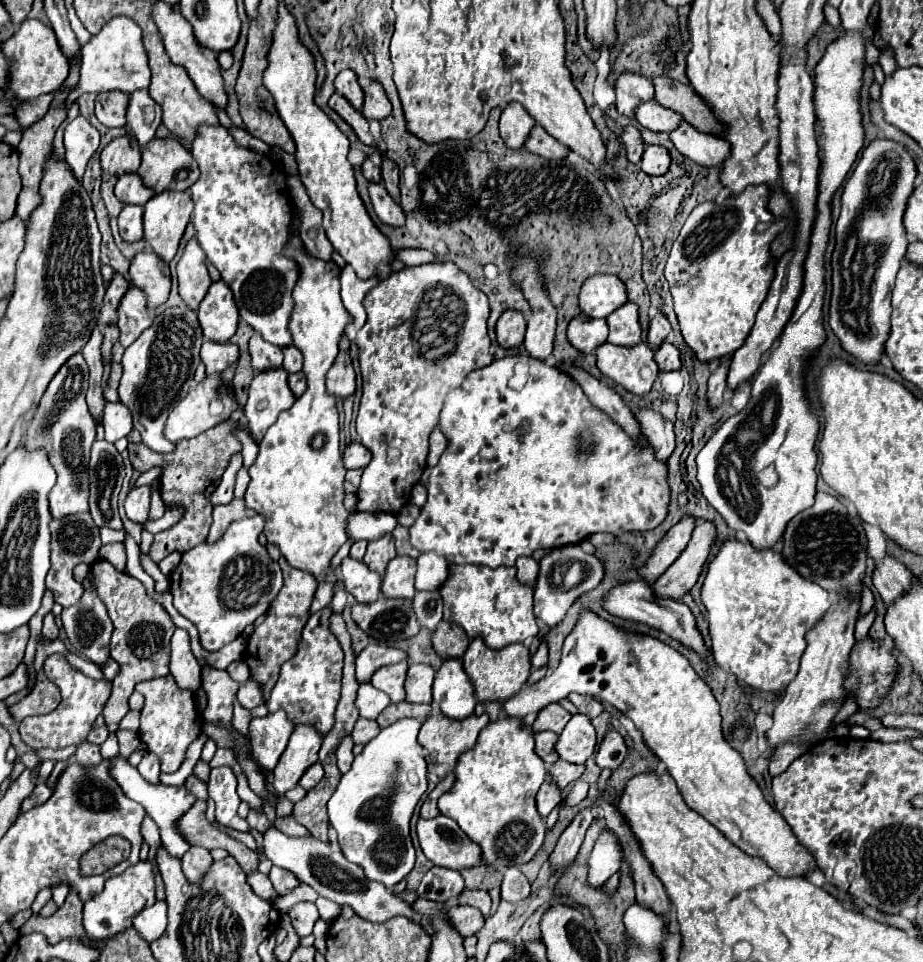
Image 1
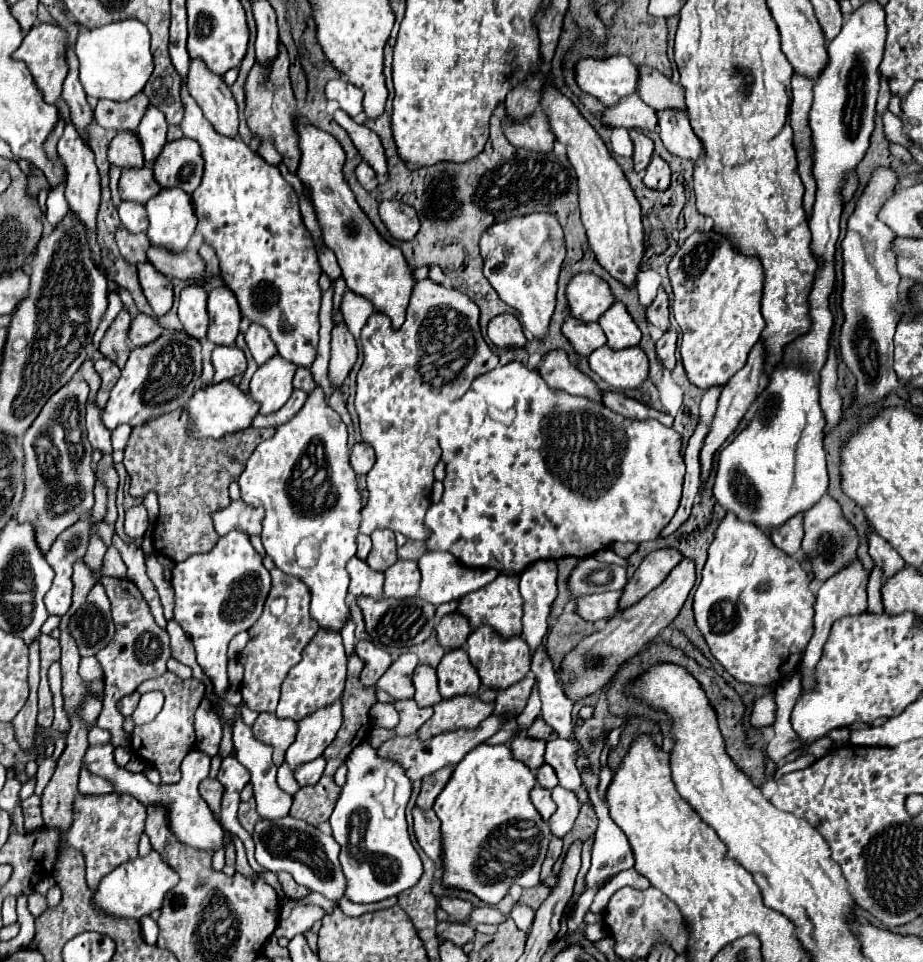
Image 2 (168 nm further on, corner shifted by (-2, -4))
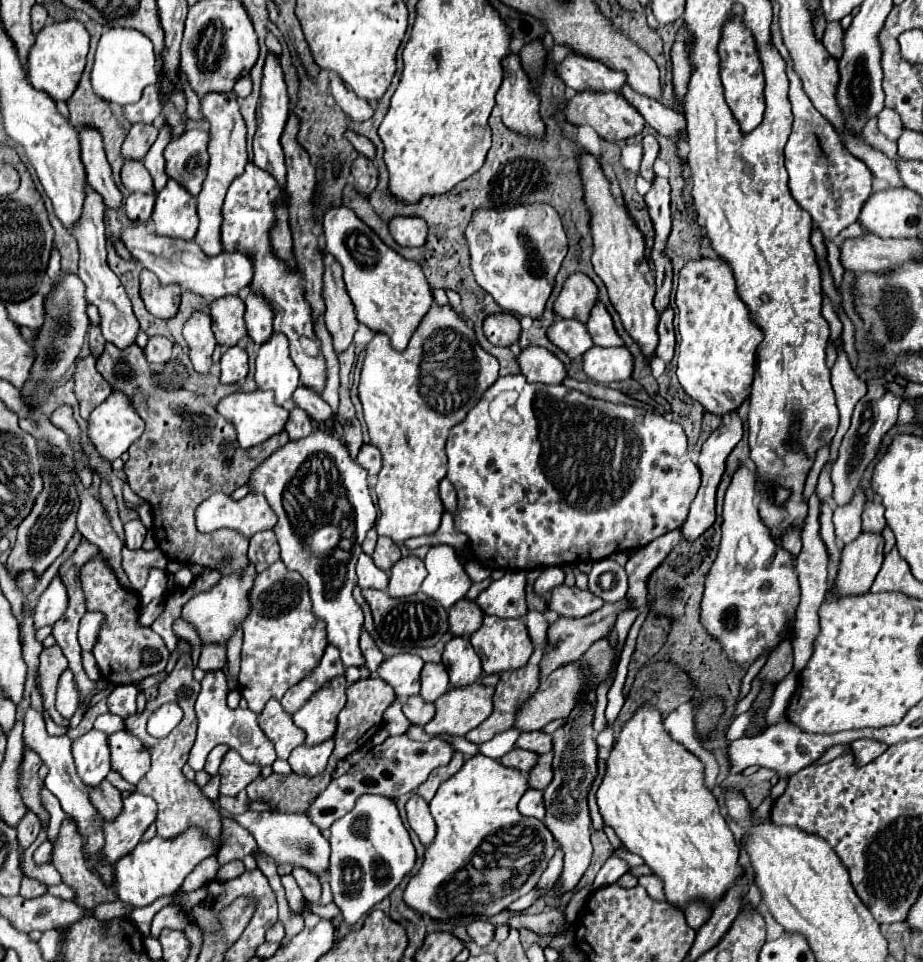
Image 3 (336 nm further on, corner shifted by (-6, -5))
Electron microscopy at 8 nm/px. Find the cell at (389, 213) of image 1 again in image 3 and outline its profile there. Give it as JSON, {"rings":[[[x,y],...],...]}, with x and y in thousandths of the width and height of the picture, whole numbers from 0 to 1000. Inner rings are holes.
{"rings":[[[430,223],[421,230],[421,240],[434,257],[456,257],[463,246],[463,232],[454,226]]]}

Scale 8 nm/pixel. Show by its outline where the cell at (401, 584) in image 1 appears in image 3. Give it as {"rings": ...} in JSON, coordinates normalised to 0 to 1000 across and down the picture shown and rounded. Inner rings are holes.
{"rings":[[[447,577],[434,579],[434,583],[430,583],[421,594],[419,616],[424,621],[447,619],[454,614],[460,600],[463,600],[463,594],[454,579],[447,579]]]}

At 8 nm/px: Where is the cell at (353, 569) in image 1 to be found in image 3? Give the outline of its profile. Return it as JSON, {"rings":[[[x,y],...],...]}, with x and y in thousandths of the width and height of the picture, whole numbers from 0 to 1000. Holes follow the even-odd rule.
{"rings":[[[391,575],[389,583],[387,583],[387,600],[389,600],[389,610],[391,612],[411,612],[415,614],[421,606],[421,598],[417,594],[413,594],[404,581],[395,575]]]}

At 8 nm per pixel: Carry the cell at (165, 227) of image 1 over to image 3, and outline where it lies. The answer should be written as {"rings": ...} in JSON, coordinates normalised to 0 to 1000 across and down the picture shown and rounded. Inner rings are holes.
{"rings":[[[183,186],[168,205],[166,234],[170,244],[207,251],[213,242],[213,207],[207,205],[192,188]]]}

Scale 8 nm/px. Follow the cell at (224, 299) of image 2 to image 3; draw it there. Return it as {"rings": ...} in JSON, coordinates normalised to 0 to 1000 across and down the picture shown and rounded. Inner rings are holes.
{"rings":[[[237,309],[237,313],[229,313],[226,321],[231,332],[231,346],[237,359],[252,361],[261,350],[268,348],[265,315],[261,309]]]}

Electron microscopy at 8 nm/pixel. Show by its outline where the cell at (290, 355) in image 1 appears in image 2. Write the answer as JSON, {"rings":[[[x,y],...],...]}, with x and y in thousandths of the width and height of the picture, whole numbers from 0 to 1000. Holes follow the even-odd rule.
{"rings":[[[322,383],[320,393],[317,393],[317,403],[328,405],[330,410],[337,410],[341,405],[341,397],[339,397],[339,391],[337,391],[335,383]]]}

